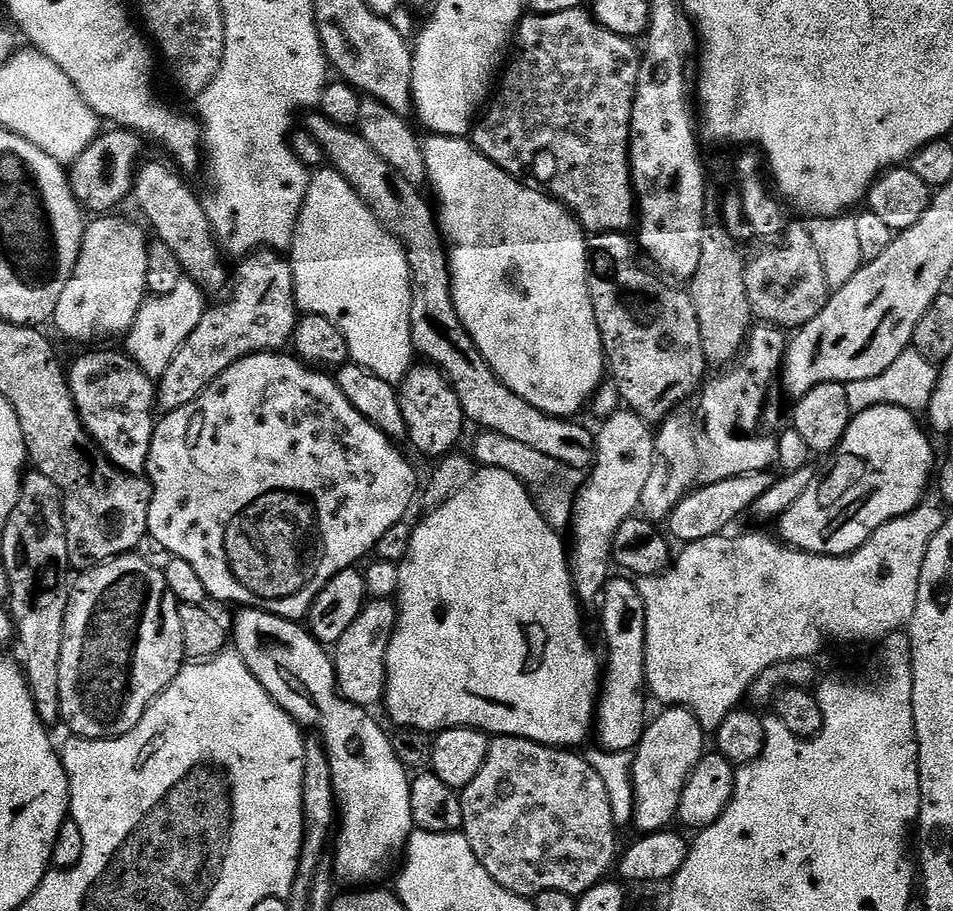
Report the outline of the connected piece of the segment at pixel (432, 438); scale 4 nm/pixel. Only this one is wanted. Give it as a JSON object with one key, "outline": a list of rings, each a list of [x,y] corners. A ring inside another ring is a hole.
{"outline":[[[420,362],[404,375],[404,381],[398,385],[402,418],[406,418],[408,439],[424,456],[443,458],[450,452],[457,451],[460,435],[464,432],[466,421],[464,411],[458,402],[458,394],[450,386],[439,368]]]}

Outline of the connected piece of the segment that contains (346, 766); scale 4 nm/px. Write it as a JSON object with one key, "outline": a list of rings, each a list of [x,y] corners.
{"outline":[[[240,608],[237,613],[232,624],[230,620],[230,640],[236,653],[246,662],[250,674],[254,674],[258,682],[262,682],[266,694],[270,694],[270,698],[274,698],[274,702],[278,702],[278,706],[282,706],[282,710],[286,710],[292,720],[305,729],[312,728],[308,730],[324,741],[324,749],[330,758],[330,774],[334,776],[334,794],[338,809],[338,835],[334,840],[335,879],[341,885],[348,884],[344,886],[379,885],[388,875],[391,877],[394,869],[401,863],[408,846],[408,837],[414,831],[410,810],[412,782],[409,769],[398,762],[391,735],[387,731],[384,733],[383,726],[372,717],[373,713],[362,706],[354,706],[354,702],[340,695],[336,689],[333,657],[324,653],[327,652],[325,645],[317,642],[307,627],[295,620],[263,612],[260,608]]]}

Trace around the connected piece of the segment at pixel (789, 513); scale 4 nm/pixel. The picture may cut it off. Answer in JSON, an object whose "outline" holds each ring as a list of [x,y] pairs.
{"outline":[[[870,406],[869,409],[855,413],[844,440],[835,452],[827,457],[828,465],[824,473],[817,475],[814,482],[786,510],[784,516],[779,517],[779,539],[792,548],[800,548],[804,552],[813,552],[822,556],[849,555],[858,550],[871,538],[879,527],[900,516],[915,511],[925,499],[924,491],[930,488],[930,481],[934,476],[934,465],[937,463],[937,453],[932,453],[932,444],[926,433],[920,429],[920,424],[913,413],[898,406]]]}

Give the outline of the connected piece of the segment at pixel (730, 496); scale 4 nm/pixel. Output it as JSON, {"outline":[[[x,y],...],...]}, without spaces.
{"outline":[[[771,471],[751,472],[742,474],[738,478],[726,478],[726,482],[714,482],[693,487],[688,495],[682,498],[682,502],[678,502],[678,506],[674,506],[670,518],[666,521],[666,528],[670,536],[670,531],[672,531],[671,539],[680,540],[679,542],[684,544],[693,544],[702,538],[727,533],[731,529],[728,527],[743,512],[747,513],[751,510],[754,502],[758,502],[758,498],[762,498],[762,494],[766,494],[766,490],[770,490],[773,479]]]}

